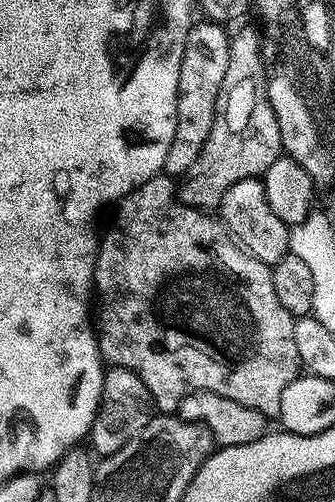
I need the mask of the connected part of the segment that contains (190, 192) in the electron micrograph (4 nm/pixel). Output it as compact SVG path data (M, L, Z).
M246 26L231 33L229 40L228 68L224 72L224 84L220 84L212 132L208 132L204 148L200 148L200 154L176 190L184 205L207 212L221 207L224 192L232 184L240 184L245 178L261 178L284 154L280 128L266 91L266 66L262 63L259 33Z

